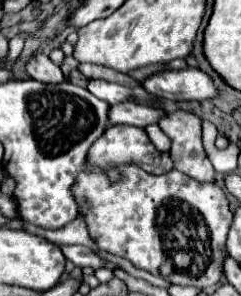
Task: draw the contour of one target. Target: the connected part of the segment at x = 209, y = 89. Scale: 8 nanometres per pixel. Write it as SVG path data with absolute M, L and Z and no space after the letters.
M193 67L163 71L143 81L145 91L169 101L205 101L217 97L217 87L209 73Z

